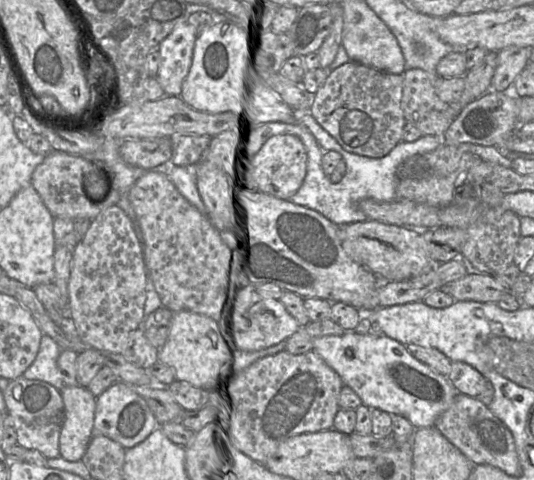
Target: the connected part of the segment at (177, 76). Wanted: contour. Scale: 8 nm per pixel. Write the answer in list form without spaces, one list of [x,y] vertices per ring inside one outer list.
[[[187,23],[176,26],[159,45],[159,68],[156,77],[165,96],[180,97],[183,82],[192,64],[196,37]]]

